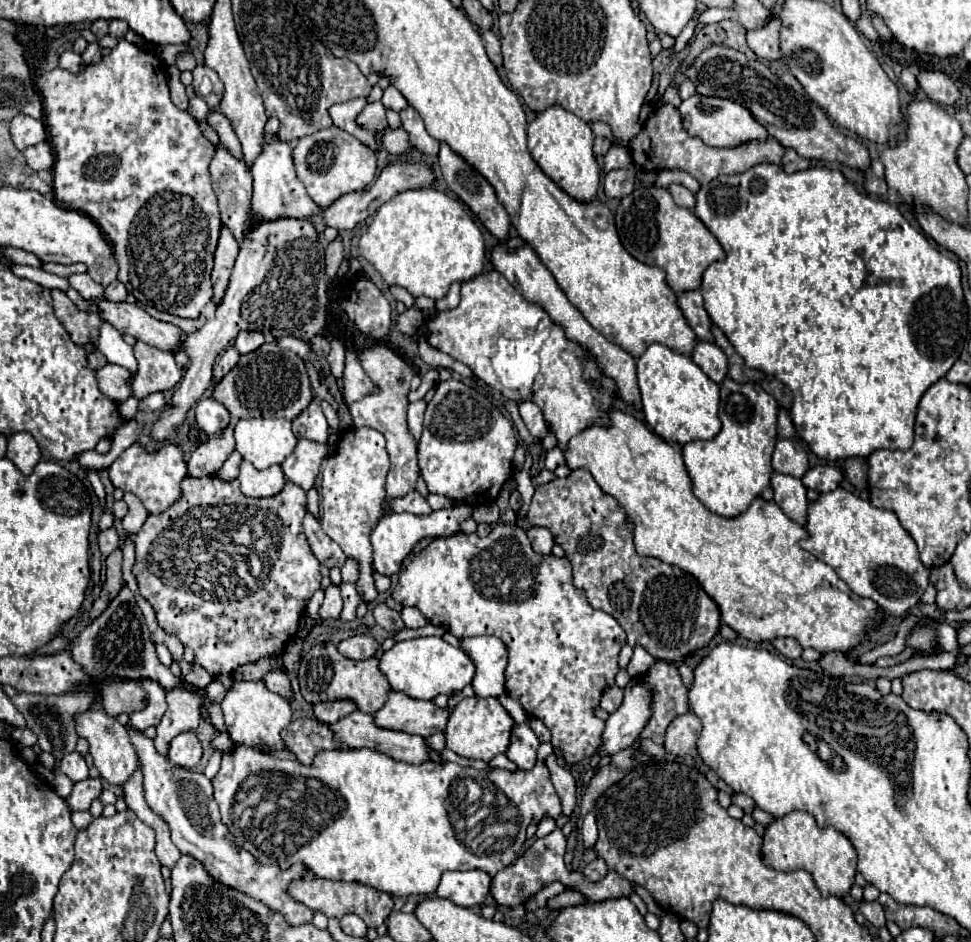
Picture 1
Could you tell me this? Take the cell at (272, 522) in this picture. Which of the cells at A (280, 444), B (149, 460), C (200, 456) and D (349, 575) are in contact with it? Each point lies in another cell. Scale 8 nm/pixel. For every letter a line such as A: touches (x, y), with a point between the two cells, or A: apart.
A: apart
B: touches (173, 502)
C: touches (201, 476)
D: apart

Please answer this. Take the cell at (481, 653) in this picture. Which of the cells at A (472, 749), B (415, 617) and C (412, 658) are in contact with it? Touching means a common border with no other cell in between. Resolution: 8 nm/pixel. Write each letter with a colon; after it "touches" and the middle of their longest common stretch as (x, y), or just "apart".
A: touches (486, 697)
B: apart
C: touches (471, 661)

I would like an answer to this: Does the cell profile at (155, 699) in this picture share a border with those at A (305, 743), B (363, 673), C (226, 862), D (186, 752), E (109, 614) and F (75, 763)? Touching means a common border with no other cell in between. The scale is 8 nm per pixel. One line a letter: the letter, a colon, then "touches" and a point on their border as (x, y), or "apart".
A: apart
B: apart
C: touches (135, 728)
D: apart
E: touches (155, 681)
F: apart

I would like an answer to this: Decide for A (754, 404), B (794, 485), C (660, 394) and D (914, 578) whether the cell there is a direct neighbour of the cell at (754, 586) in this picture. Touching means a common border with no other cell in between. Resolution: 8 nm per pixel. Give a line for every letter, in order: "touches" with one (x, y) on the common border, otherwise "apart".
A: touches (701, 500)
B: touches (785, 513)
C: touches (659, 435)
D: touches (835, 571)

